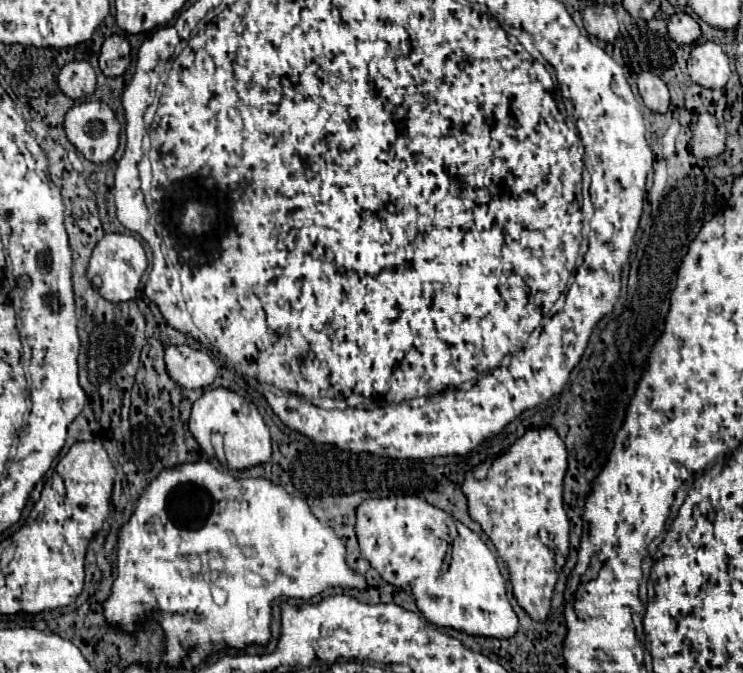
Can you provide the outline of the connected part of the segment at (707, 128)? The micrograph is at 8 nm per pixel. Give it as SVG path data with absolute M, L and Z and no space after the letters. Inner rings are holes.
M700 114L698 122L692 128L692 152L698 158L712 158L724 152L724 132L718 128L718 122L710 114Z

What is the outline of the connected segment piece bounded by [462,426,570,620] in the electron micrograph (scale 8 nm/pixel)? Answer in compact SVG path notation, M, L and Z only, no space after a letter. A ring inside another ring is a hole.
M534 428L528 430L520 440L508 446L500 456L494 458L492 466L486 470L486 478L478 480L472 474L466 476L462 484L462 492L468 500L468 514L474 522L482 526L498 554L506 562L510 570L510 582L514 588L514 598L534 620L546 620L550 610L550 598L554 592L554 584L558 580L558 570L562 568L568 556L568 518L564 512L562 486L564 472L568 470L568 450L560 440L554 428Z

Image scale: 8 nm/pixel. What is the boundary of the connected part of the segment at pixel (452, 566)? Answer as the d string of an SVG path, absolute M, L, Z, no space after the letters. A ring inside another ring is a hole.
M420 496L370 498L364 500L356 510L356 534L362 556L380 572L386 582L412 594L428 622L436 626L450 626L474 636L510 638L516 634L518 618L506 598L506 580L498 570L496 556L476 532L456 522L448 512L420 500Z

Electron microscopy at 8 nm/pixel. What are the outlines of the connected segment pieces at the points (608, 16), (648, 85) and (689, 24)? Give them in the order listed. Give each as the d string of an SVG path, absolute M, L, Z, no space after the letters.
M592 4L584 10L584 28L590 36L596 36L598 40L612 42L618 34L618 20L614 10L608 4Z
M640 72L636 76L636 84L644 104L654 112L666 112L670 106L670 94L666 84L652 72Z
M678 12L668 18L668 34L676 44L692 44L700 38L700 26L692 16Z

